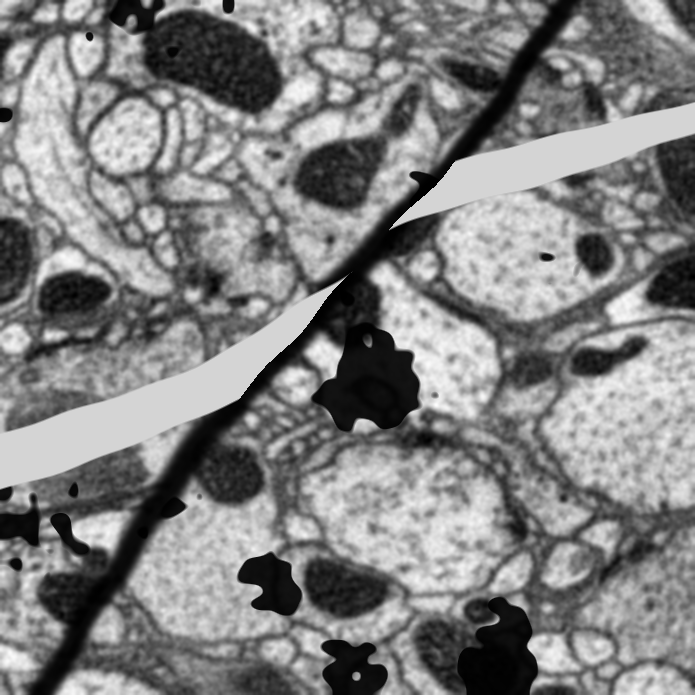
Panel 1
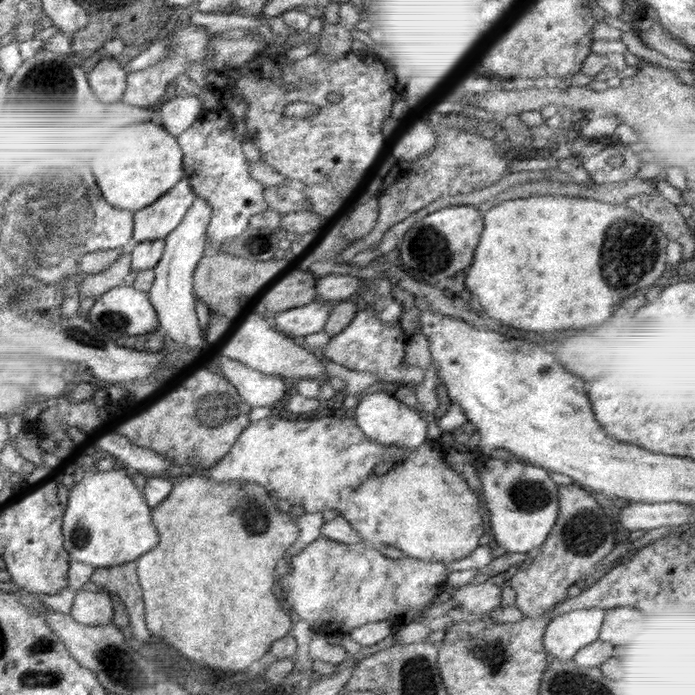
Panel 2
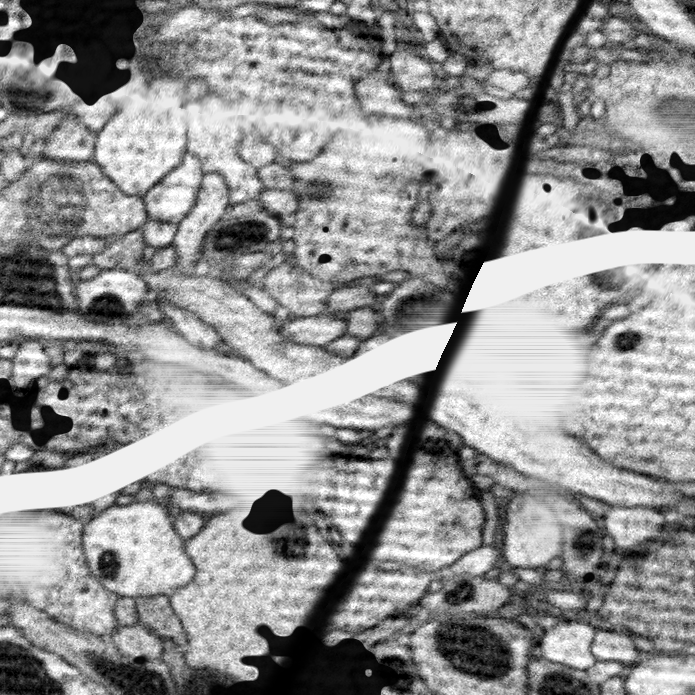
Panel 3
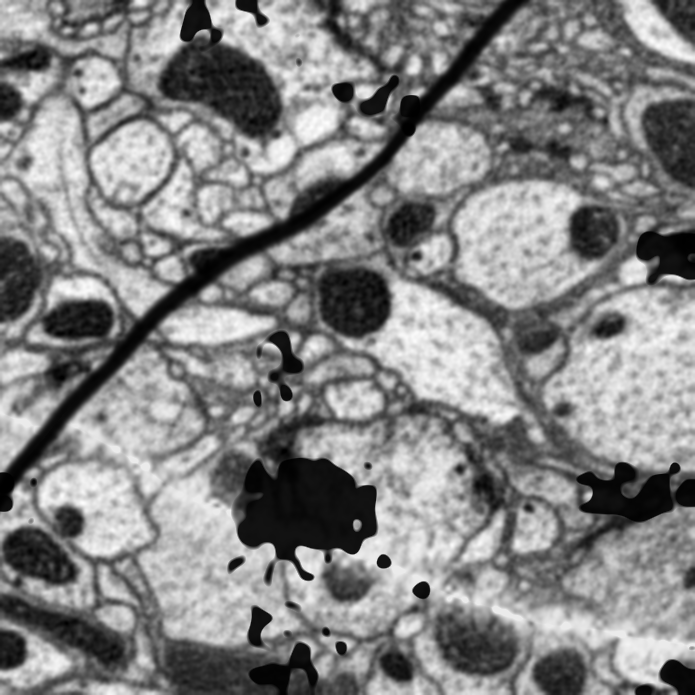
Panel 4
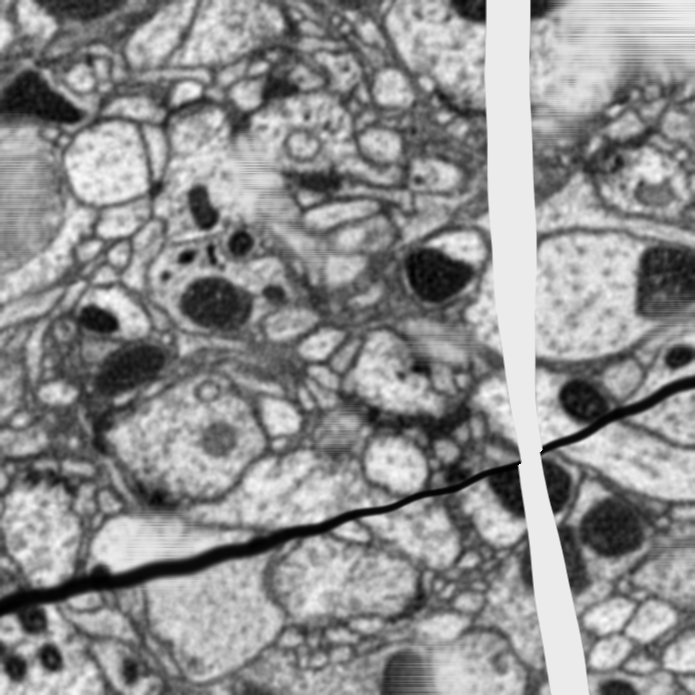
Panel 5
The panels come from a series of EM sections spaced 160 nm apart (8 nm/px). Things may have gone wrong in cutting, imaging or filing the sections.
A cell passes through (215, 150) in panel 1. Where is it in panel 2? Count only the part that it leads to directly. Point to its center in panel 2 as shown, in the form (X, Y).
(173, 293)

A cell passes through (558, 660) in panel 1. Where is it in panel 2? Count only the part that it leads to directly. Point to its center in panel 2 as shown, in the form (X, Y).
(567, 634)

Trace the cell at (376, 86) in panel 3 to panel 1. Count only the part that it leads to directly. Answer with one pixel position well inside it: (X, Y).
(337, 61)

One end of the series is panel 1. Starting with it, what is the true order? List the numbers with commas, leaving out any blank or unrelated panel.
1, 4, 3, 2, 5

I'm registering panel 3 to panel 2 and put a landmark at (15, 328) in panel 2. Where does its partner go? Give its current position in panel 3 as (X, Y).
(19, 313)

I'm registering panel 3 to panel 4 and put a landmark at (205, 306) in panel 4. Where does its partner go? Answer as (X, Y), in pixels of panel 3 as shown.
(247, 322)

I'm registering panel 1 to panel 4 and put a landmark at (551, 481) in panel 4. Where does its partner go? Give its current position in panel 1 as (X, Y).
(570, 512)

